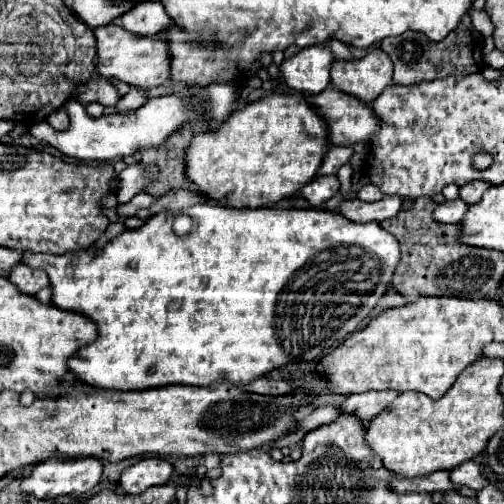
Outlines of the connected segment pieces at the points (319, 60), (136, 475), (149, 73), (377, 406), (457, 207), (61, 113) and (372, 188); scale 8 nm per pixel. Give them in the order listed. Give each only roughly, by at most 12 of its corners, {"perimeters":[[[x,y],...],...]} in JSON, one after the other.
{"perimeters":[[[326,45],[300,49],[282,63],[286,85],[322,93],[334,55]],[[148,457],[126,467],[118,485],[126,495],[166,485],[174,469]],[[118,25],[96,35],[96,73],[136,89],[164,85],[170,55],[160,35]],[[372,391],[348,395],[340,405],[360,421],[384,411],[398,393]],[[460,199],[440,203],[432,211],[438,223],[458,223],[464,217],[464,205]],[[64,107],[48,115],[46,123],[54,129],[68,127],[68,115]],[[364,185],[356,197],[376,201],[384,197],[376,185]]]}

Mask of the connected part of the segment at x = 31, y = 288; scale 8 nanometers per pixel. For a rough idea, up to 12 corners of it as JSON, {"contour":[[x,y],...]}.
{"contour":[[16,265],[8,279],[24,295],[48,287],[48,275]]}

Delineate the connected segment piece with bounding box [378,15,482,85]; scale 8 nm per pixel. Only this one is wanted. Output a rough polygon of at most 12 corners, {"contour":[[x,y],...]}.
{"contour":[[468,15],[452,39],[406,31],[378,47],[394,83],[414,85],[482,69],[482,37]]}

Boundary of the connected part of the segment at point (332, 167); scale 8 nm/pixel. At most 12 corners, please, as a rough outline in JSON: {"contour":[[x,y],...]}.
{"contour":[[328,147],[316,175],[336,173],[352,155],[352,147]]}

